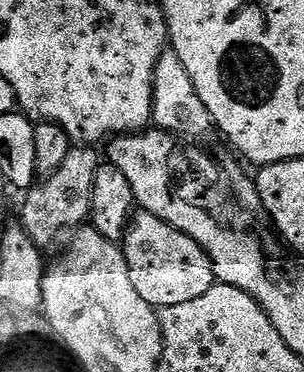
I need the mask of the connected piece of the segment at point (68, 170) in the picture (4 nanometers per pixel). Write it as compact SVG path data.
M84 143L70 148L55 172L38 180L33 188L24 194L25 202L21 205L19 224L37 246L46 247L45 245L51 244L64 229L72 230L86 222L91 207L91 187L95 183L95 171L99 164L97 151Z

